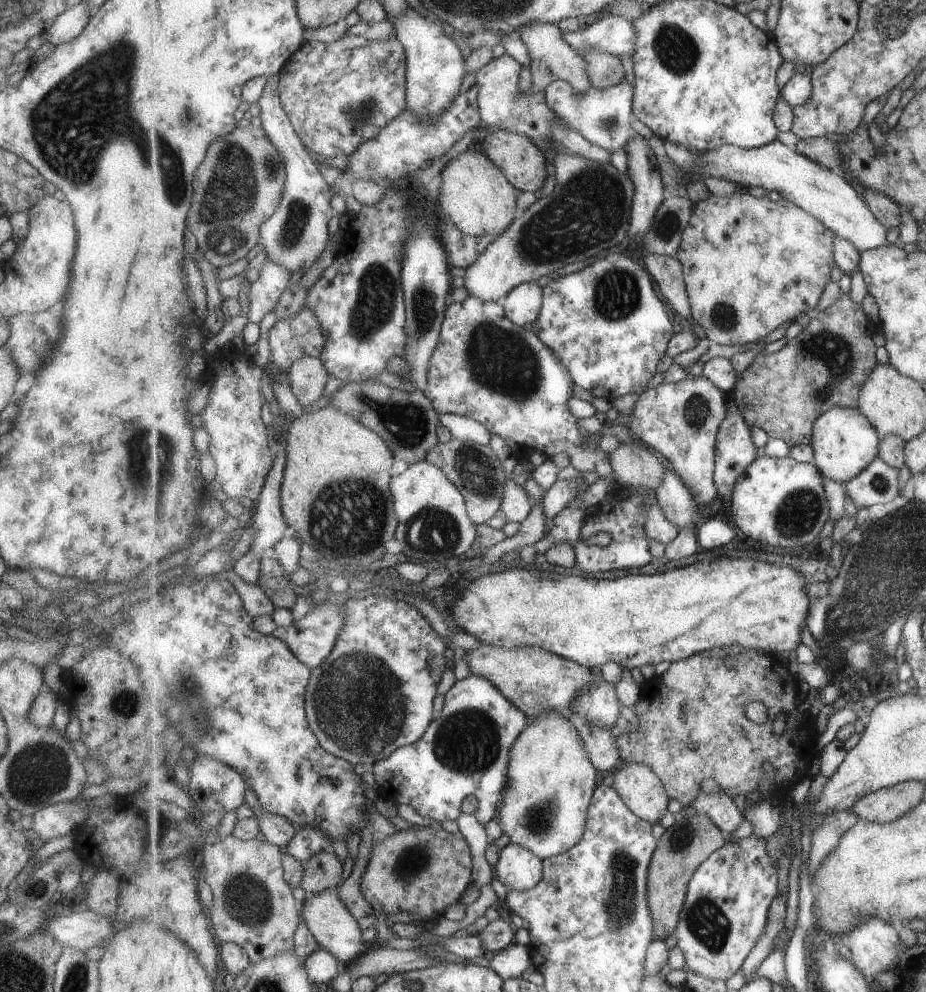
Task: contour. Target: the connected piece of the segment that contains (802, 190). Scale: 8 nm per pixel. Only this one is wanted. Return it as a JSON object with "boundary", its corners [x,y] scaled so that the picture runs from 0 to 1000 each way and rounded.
{"boundary":[[[835,142],[820,149],[806,150],[794,146],[781,146],[753,157],[756,164],[751,171],[741,173],[714,152],[712,169],[716,181],[726,180],[742,185],[743,182],[759,177],[776,177],[802,189],[821,188],[828,192],[838,192],[843,198],[865,210],[874,213],[880,220],[887,221],[906,239],[918,242],[931,255],[958,246],[958,229],[949,224],[935,204],[931,204],[925,192],[919,188],[909,174],[892,170],[887,165],[859,153],[855,148],[843,142]]]}

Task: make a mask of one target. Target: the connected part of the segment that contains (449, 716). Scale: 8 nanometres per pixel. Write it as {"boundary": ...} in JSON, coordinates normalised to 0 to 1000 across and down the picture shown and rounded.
{"boundary":[[[513,679],[494,685],[481,700],[475,723],[465,727],[450,748],[425,756],[418,764],[403,770],[402,780],[407,790],[406,802],[422,804],[428,810],[442,810],[456,824],[472,828],[494,827],[506,801],[519,806],[519,829],[526,831],[537,823],[545,792],[549,791],[553,754],[563,739],[571,732],[572,724],[558,714],[527,683]]]}

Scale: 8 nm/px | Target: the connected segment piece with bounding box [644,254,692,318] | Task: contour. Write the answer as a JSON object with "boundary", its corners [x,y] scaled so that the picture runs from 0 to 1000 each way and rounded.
{"boundary":[[[711,256],[698,257],[695,265],[715,293],[715,298],[729,309],[733,317],[740,321],[746,319],[747,313],[739,281],[738,265],[730,258]]]}

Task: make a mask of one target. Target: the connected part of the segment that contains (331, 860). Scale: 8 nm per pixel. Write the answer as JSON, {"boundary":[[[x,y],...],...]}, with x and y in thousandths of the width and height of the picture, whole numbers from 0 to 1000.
{"boundary":[[[347,859],[326,869],[329,881],[325,895],[332,901],[342,901],[354,895],[366,894],[370,887],[367,886],[370,870],[362,859]]]}

